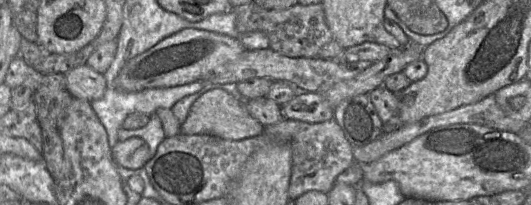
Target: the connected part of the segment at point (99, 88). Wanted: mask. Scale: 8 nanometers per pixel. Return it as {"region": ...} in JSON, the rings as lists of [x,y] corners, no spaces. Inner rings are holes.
{"region":[[[87,64],[77,66],[65,74],[67,89],[73,98],[88,102],[103,97],[106,90],[105,75]]]}

